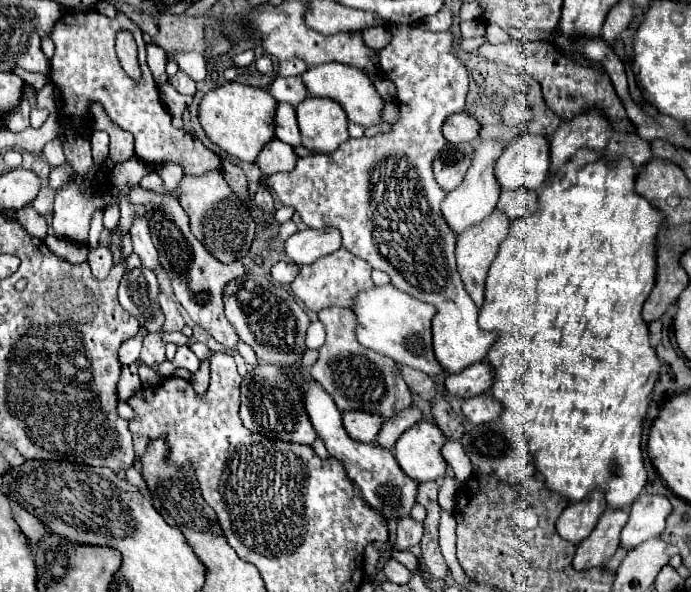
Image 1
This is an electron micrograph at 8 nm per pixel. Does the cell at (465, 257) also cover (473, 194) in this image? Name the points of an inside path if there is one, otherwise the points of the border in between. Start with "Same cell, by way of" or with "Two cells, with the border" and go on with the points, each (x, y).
Two cells, with the border (457, 237), (462, 236), (466, 230), (481, 224), (481, 221), (484, 221), (496, 209)

